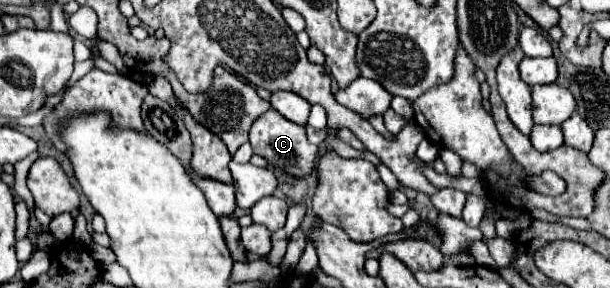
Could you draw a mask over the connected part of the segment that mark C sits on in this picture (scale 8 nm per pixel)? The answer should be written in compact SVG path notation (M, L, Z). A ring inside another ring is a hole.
M268 108L262 116L258 116L254 120L254 124L250 128L250 144L256 154L260 154L268 160L270 166L280 168L280 170L300 176L300 178L310 174L316 166L316 160L318 160L318 146L314 146L306 140L306 128L286 120L274 108Z

